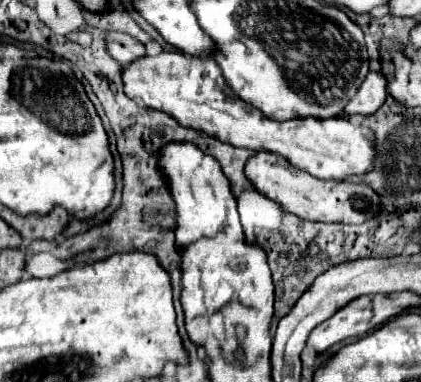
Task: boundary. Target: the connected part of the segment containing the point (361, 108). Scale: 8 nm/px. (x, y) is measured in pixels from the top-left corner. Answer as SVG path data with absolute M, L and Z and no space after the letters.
M371 71L367 75L367 79L361 83L357 95L345 105L345 113L347 115L375 113L383 105L385 97L387 97L387 83L385 83L383 75Z

